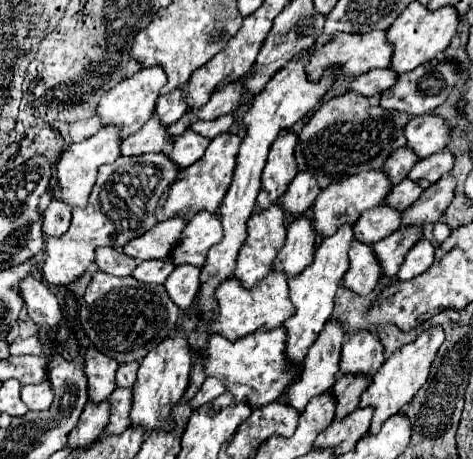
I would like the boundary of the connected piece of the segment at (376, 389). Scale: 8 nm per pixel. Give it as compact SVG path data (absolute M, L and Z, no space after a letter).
M430 326L426 328L414 342L398 348L386 362L384 366L378 370L378 374L374 374L372 384L368 386L368 390L362 394L360 406L372 406L374 408L374 418L372 418L372 426L370 426L370 434L378 432L380 426L394 414L398 414L402 410L404 404L408 404L414 394L424 386L428 374L430 374L430 364L436 358L436 352L440 348L440 344L444 342L444 330L442 326Z

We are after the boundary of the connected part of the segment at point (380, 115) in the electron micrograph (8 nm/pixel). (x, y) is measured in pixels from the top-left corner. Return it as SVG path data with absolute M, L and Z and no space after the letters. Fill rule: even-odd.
M348 90L346 94L324 102L298 136L294 150L298 170L310 172L322 188L328 188L346 176L382 168L382 162L386 162L394 150L406 146L402 126L406 126L410 114L398 114L398 110L382 110L380 98L382 94L366 98L362 94L354 94L354 90Z

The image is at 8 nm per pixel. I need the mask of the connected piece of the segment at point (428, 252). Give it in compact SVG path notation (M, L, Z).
M422 238L416 242L416 246L406 254L404 264L400 266L400 272L396 274L398 280L412 280L426 272L434 262L434 246Z

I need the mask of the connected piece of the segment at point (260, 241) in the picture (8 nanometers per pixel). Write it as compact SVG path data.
M272 204L270 208L252 214L252 218L248 220L248 238L246 238L244 246L240 248L238 268L236 268L234 276L244 286L256 286L262 278L266 278L274 270L272 268L274 258L278 256L278 250L282 250L284 242L286 242L286 214L280 206Z

